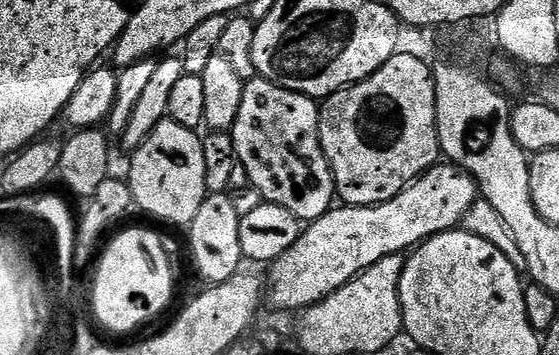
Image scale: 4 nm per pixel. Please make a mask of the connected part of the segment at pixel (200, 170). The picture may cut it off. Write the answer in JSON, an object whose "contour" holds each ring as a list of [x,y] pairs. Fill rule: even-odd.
{"contour":[[[165,119],[144,139],[143,145],[133,151],[128,184],[137,208],[162,221],[189,226],[196,211],[200,211],[202,200],[208,196],[203,138],[198,136],[195,130]]]}

